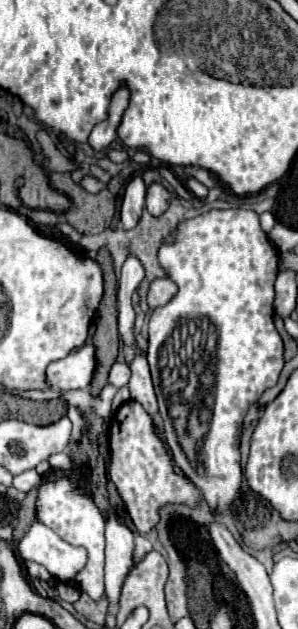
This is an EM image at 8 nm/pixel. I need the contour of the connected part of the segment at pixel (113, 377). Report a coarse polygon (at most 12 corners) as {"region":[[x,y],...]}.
{"region":[[114,363],[108,383],[124,387],[130,381],[130,367]]}

